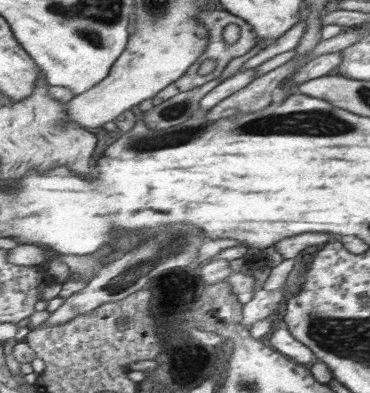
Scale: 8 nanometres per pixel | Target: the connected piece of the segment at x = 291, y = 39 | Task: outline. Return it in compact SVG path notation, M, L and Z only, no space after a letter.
M302 21L294 27L290 27L281 38L276 39L265 51L259 52L253 58L250 58L242 68L240 72L246 70L256 69L267 60L275 57L277 54L282 54L293 49L296 49L304 36L305 30L307 29L307 22Z

